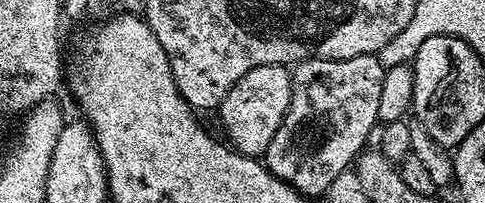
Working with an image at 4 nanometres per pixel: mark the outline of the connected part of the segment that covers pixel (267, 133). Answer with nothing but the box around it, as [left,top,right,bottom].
[219,65,293,158]

